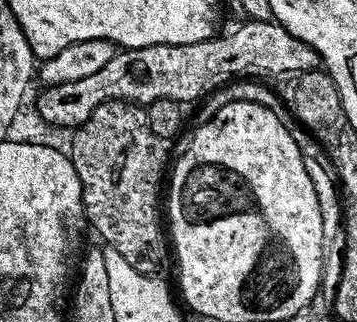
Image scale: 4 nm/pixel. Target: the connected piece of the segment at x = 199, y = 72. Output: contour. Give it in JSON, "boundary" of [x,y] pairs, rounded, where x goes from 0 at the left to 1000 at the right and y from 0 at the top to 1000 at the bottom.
{"boundary":[[[683,62],[664,93],[650,93],[641,106],[608,102],[555,137],[431,137],[384,155],[339,152],[319,174],[319,186],[308,186],[308,199],[289,205],[277,224],[261,224],[255,236],[235,239],[232,248],[196,248],[196,261],[123,267],[115,292],[101,304],[101,342],[112,351],[115,373],[137,379],[146,391],[210,398],[241,373],[252,373],[263,335],[275,335],[291,317],[412,323],[431,311],[473,304],[490,317],[524,323],[546,304],[566,301],[569,292],[588,289],[591,280],[611,276],[625,255],[639,255],[647,242],[672,242],[681,230],[826,236],[852,230],[860,217],[899,214],[899,205],[896,168],[880,149],[868,149],[857,124],[835,124],[835,112],[812,112],[812,99],[801,99],[801,87],[782,68]]]}

